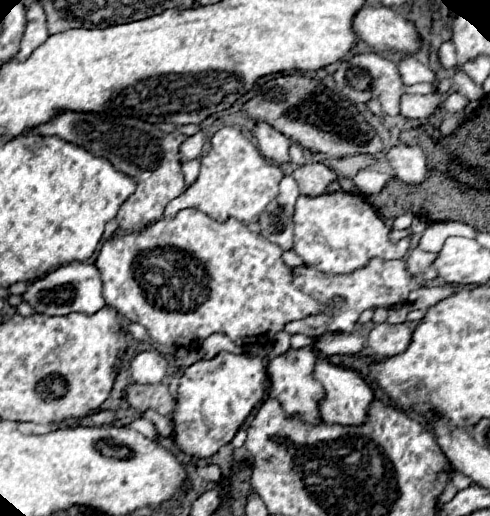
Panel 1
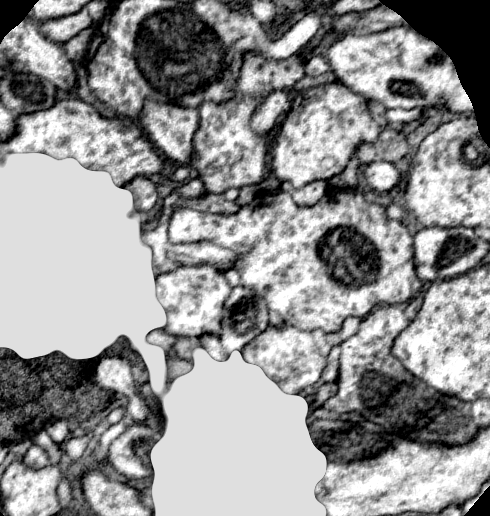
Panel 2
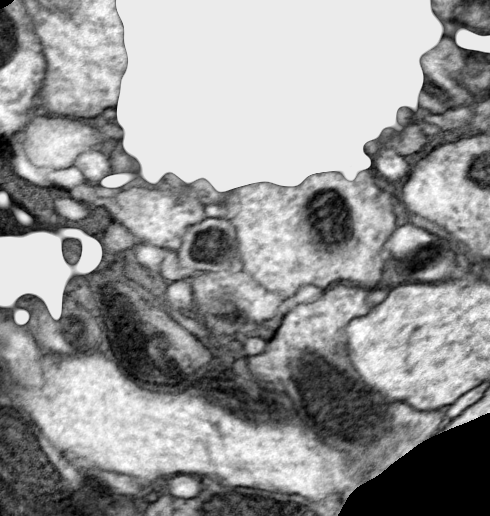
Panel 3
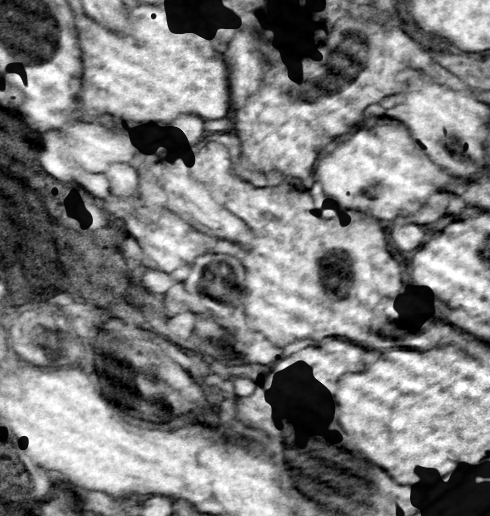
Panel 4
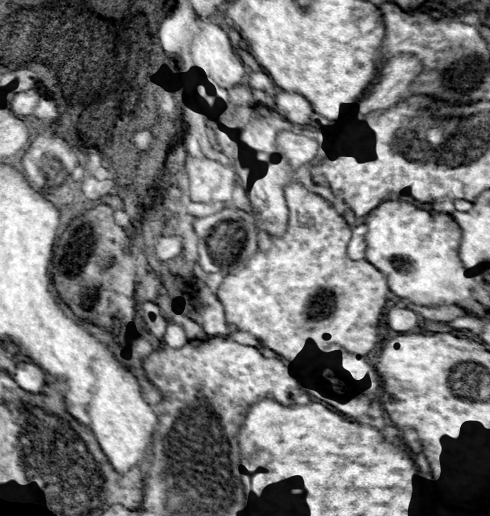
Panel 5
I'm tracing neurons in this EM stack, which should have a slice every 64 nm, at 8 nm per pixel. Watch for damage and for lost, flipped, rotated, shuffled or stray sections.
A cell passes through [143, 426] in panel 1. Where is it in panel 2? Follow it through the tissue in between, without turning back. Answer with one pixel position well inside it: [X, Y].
[396, 115]

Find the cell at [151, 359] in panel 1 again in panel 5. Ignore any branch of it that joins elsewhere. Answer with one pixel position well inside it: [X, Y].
[400, 321]

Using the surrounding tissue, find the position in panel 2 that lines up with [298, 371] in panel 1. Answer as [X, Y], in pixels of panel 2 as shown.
[227, 163]

